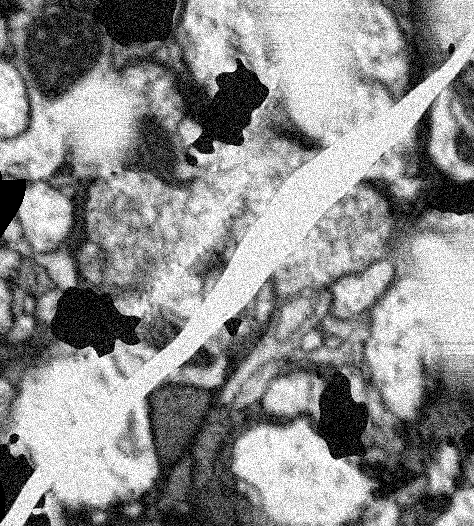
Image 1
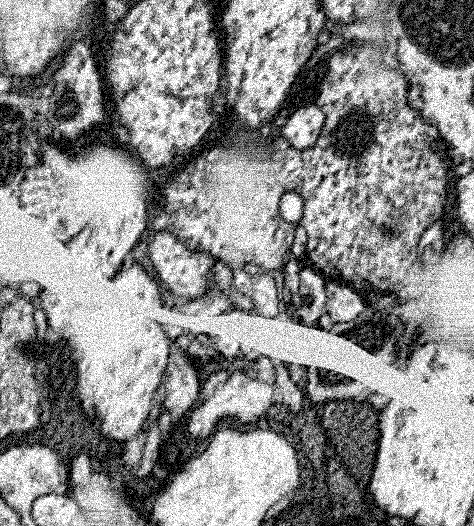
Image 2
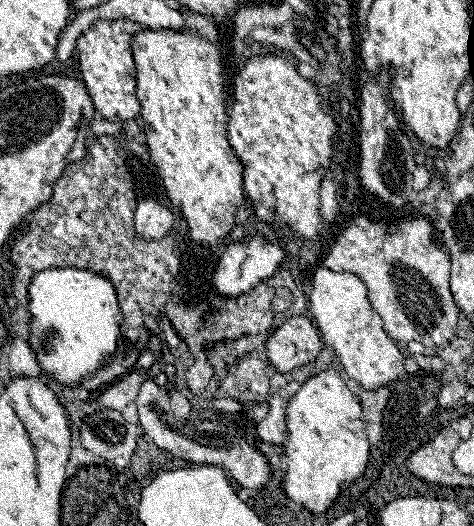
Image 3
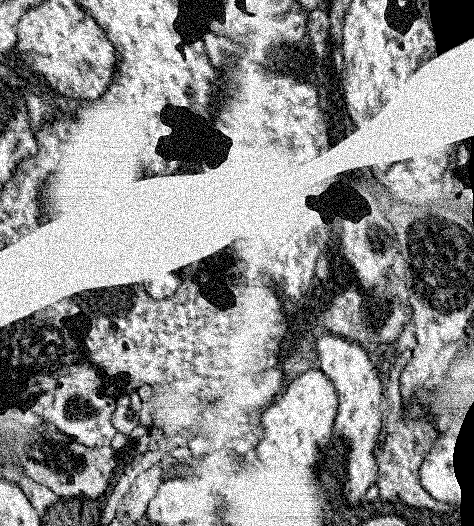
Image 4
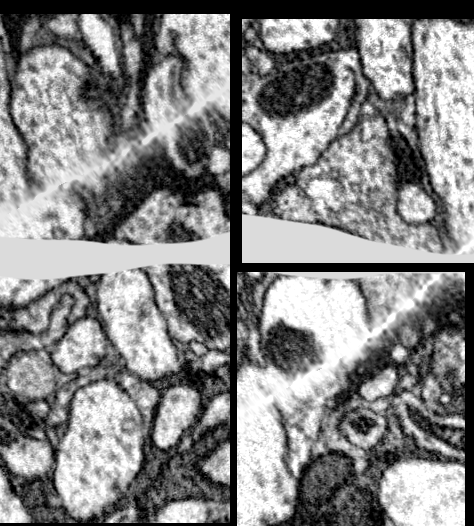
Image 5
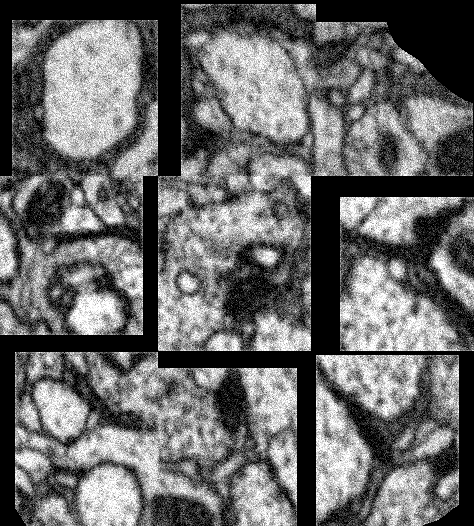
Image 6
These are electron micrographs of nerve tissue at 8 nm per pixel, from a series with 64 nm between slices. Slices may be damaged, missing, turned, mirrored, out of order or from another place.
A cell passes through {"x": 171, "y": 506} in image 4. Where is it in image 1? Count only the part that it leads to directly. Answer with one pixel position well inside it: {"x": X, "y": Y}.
{"x": 299, "y": 393}

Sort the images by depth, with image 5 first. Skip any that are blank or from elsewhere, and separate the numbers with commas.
5, 3, 6, 2, 1, 4

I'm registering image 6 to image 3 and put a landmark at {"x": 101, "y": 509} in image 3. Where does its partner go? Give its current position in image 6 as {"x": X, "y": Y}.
{"x": 22, "y": 174}

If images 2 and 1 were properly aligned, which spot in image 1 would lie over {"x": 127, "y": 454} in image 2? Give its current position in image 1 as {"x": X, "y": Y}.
{"x": 401, "y": 440}

